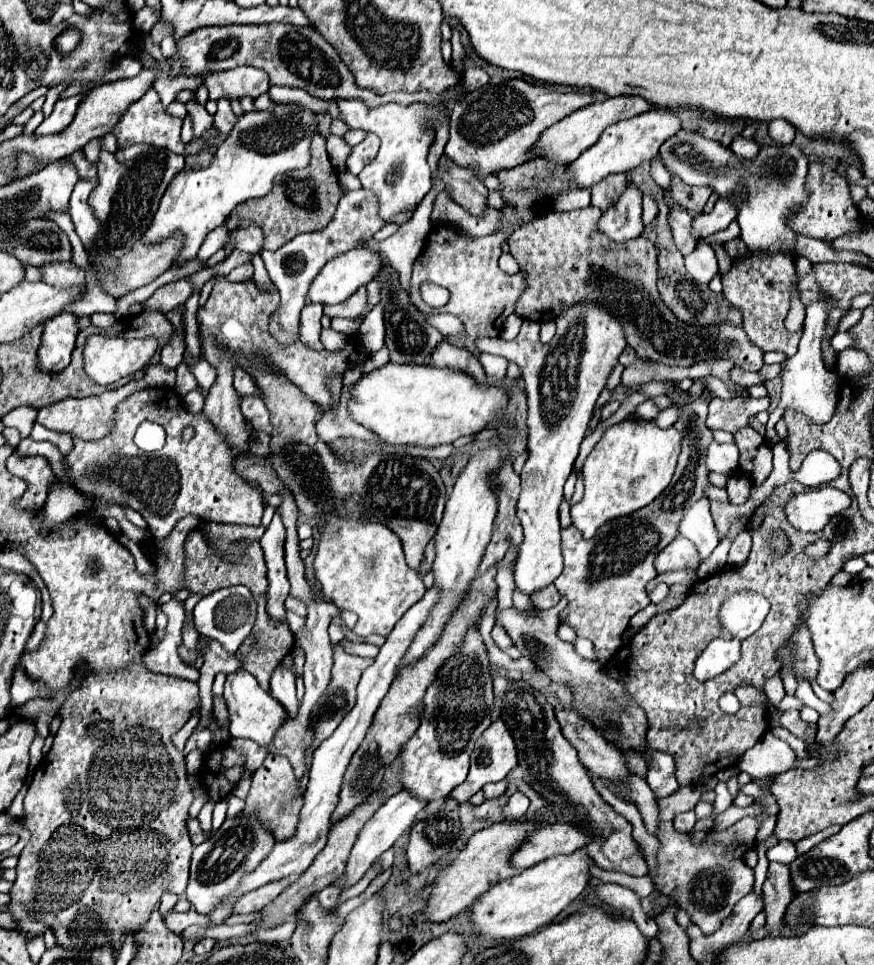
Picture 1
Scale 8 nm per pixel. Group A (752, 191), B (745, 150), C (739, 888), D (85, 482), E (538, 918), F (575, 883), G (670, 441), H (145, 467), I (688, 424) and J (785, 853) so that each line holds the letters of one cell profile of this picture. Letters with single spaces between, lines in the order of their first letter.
A
B
C
D H
E F
G
I
J

